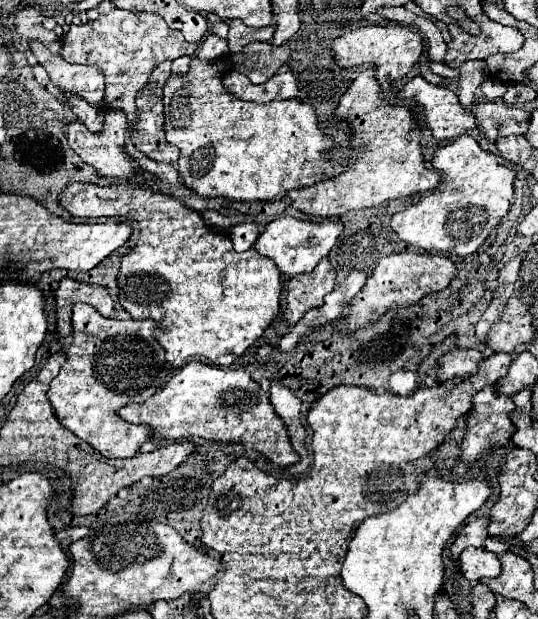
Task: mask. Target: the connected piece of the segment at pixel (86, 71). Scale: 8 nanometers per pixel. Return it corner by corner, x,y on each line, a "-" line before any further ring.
30,41
30,51
36,55
38,65
42,65
52,83
60,91
70,91
90,105
100,107
104,99
104,75
92,65
72,65
64,63
60,55
52,55
40,41

